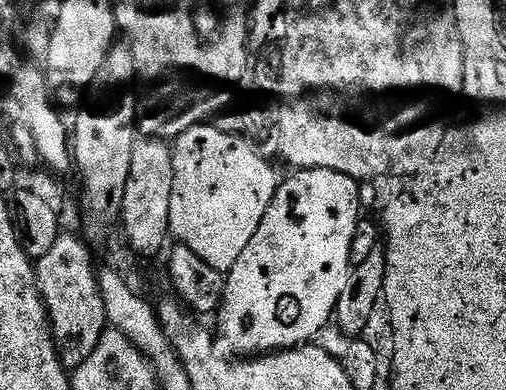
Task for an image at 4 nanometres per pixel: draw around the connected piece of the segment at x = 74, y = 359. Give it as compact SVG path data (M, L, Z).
M60 234L55 244L48 249L48 254L36 261L34 270L38 292L46 301L50 326L54 329L58 357L67 370L80 367L89 358L108 327L99 273L90 262L91 249L87 241L81 235L78 236Z

